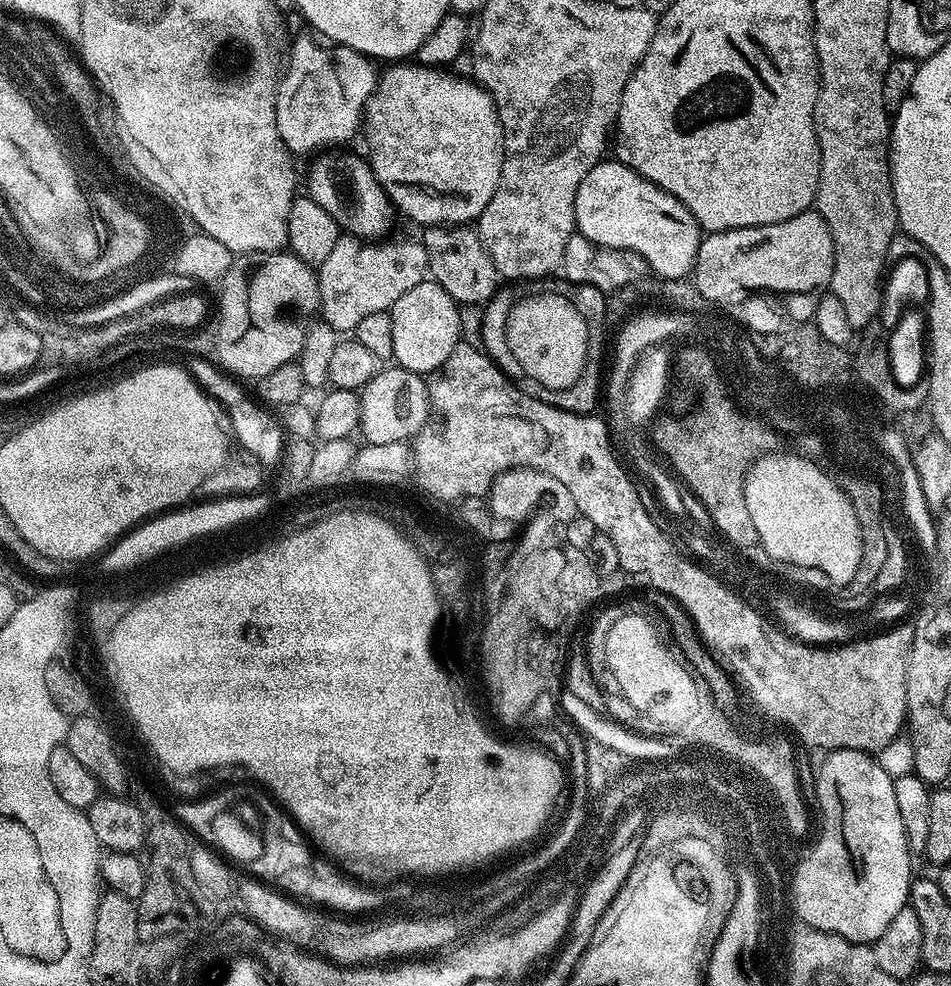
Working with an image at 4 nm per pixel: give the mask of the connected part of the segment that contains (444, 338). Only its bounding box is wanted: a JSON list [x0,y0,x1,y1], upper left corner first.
[390,278,461,374]

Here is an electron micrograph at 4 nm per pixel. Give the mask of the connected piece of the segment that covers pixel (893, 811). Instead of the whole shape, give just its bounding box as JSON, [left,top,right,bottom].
[796,748,914,945]

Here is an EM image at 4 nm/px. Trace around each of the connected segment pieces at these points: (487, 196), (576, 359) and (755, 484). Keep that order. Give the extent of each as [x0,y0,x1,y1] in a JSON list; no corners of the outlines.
[[362,62,504,226],[503,290,588,390],[744,451,862,586]]

